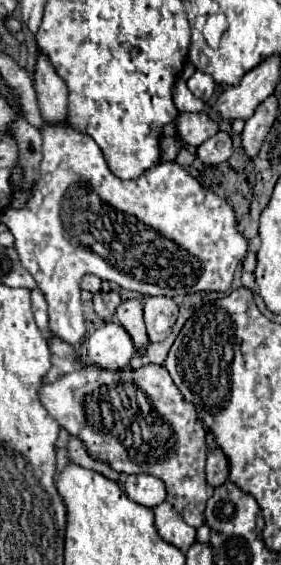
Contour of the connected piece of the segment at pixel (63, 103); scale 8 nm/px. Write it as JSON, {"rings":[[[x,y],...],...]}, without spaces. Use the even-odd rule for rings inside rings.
{"rings":[[[38,52],[36,58],[34,90],[38,94],[38,106],[44,122],[64,122],[68,116],[68,90],[52,62],[42,52]]]}

